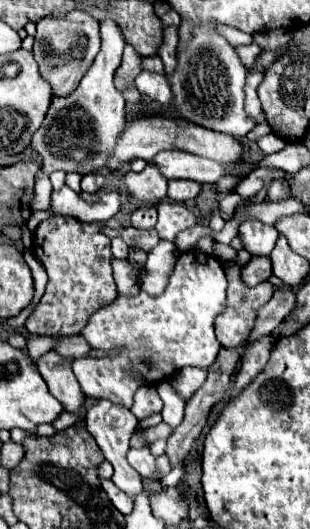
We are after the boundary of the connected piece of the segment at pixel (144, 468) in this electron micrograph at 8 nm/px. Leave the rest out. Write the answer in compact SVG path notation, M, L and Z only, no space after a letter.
M143 447L143 449L129 449L127 461L129 461L129 465L131 465L141 477L147 477L147 475L155 473L155 457L149 453L147 447Z

